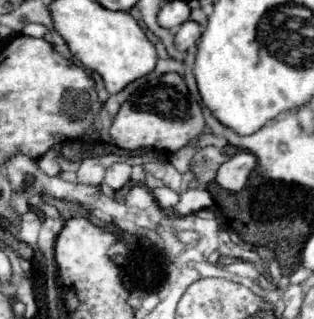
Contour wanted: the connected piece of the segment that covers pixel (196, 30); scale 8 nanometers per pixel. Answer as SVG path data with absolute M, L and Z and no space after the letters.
M194 21L182 23L182 25L178 27L178 31L176 31L176 37L174 37L176 49L178 49L178 51L188 51L192 45L198 43L200 35L202 35L202 27L200 27L198 23L194 23Z

